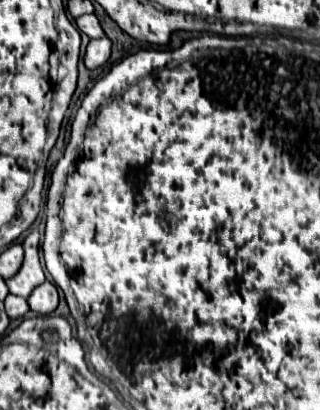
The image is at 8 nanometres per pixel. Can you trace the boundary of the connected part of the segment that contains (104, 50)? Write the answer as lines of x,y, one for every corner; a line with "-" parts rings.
108,38
90,40
90,44
86,46
86,54
84,54
84,66
88,70
102,66
110,58
110,46
112,46
112,42

